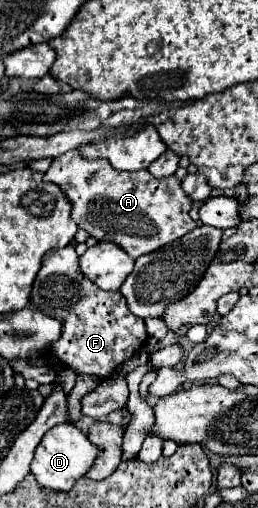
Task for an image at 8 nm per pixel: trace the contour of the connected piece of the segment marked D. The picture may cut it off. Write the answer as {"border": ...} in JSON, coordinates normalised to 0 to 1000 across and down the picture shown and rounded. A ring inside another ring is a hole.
{"border":[[[248,831],[248,835],[194,843],[171,854],[163,870],[140,882],[132,906],[124,906],[124,933],[140,937],[155,957],[194,961],[194,965],[264,969],[279,965],[295,945],[318,941],[349,925],[372,898],[380,898],[380,882],[341,866],[341,858],[318,846],[302,846],[287,835]]]}

